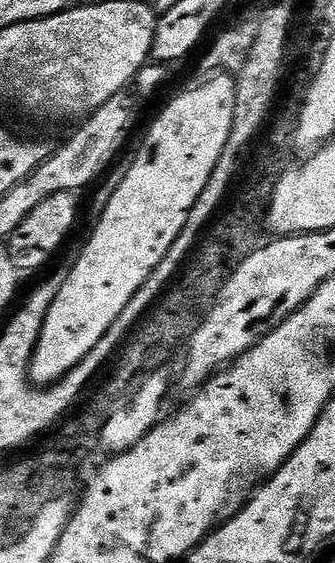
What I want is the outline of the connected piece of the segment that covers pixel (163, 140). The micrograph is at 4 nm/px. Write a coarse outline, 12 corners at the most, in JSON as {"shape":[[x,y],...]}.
{"shape":[[215,74],[155,121],[31,355],[58,384],[181,234],[231,137]]}

